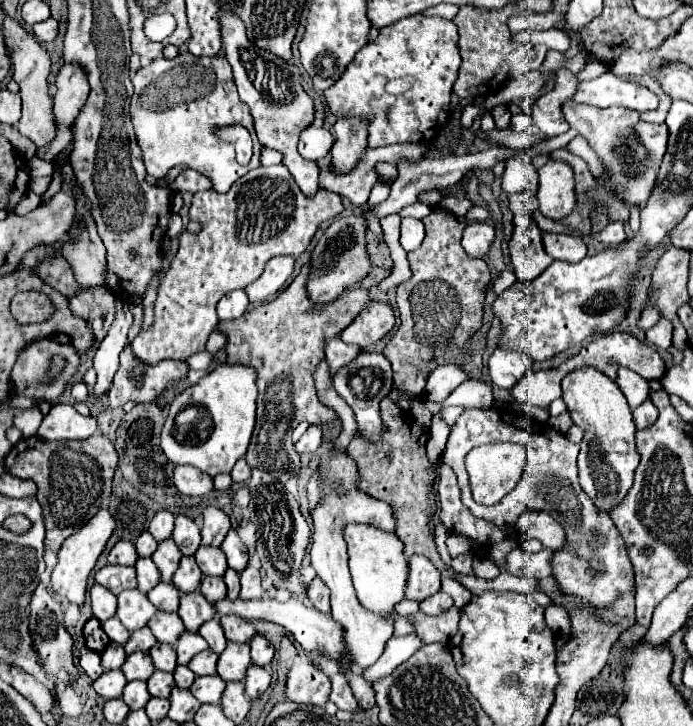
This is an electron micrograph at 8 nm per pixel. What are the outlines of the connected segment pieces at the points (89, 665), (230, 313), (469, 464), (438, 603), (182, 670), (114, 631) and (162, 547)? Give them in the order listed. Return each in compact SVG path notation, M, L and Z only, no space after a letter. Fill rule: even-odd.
M86 651L82 657L80 657L80 667L86 671L86 675L94 681L96 677L100 677L104 673L104 667L100 663L100 655L96 651Z
M238 289L234 293L228 293L218 303L218 317L220 317L220 321L242 317L244 311L248 309L248 303L250 303L248 301L248 295L242 289Z
M488 443L488 445L474 447L466 457L466 469L470 475L474 501L480 501L482 505L498 503L520 481L524 461L526 461L526 449L522 449L516 443Z
M438 591L436 595L424 599L424 601L420 603L420 609L422 609L426 615L442 615L442 613L448 611L452 605L454 605L452 597L446 595L444 591Z
M176 667L176 671L174 671L174 681L176 681L176 687L180 687L180 689L190 689L190 685L194 683L194 673L188 669L188 667Z
M112 617L112 619L104 621L104 623L102 623L102 627L104 627L106 635L108 635L112 641L116 641L116 643L122 643L122 645L124 645L124 643L130 639L128 629L120 623L120 619L118 619L118 617Z
M166 539L158 545L158 551L152 555L152 561L156 563L156 567L160 571L160 579L164 583L172 581L172 575L178 569L180 559L182 559L182 553L180 553L178 545L172 539Z

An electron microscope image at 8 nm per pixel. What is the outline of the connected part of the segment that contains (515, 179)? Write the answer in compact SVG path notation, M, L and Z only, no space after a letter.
M516 155L506 163L502 177L502 191L512 197L516 193L536 195L538 191L538 173L526 155Z

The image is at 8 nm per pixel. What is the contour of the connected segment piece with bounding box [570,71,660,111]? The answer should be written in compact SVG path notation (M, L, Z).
M610 71L604 73L598 79L578 83L576 93L570 97L574 103L586 103L594 107L624 107L624 109L636 109L636 111L648 111L656 109L660 99L646 87L626 83L612 75Z

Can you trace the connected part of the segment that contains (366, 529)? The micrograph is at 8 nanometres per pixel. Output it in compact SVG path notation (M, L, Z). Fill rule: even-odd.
M348 525L346 543L350 555L350 573L358 601L362 601L362 607L370 613L384 617L392 615L394 607L404 599L408 579L408 563L402 555L402 541L398 541L394 533L374 529L372 525Z

